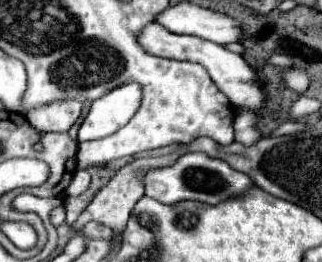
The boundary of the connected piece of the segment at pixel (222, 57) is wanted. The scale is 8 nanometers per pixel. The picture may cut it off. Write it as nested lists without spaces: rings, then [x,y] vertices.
[[[150,23],[148,27],[144,27],[138,33],[138,43],[146,49],[146,53],[156,55],[156,57],[166,57],[166,59],[178,59],[178,61],[190,61],[190,63],[200,63],[210,79],[216,83],[216,87],[230,99],[232,105],[236,105],[240,109],[240,117],[236,117],[234,121],[234,133],[236,133],[236,141],[240,141],[242,145],[250,145],[256,143],[262,135],[256,131],[254,123],[256,123],[256,115],[254,111],[260,109],[262,101],[264,101],[264,91],[262,85],[258,81],[256,71],[236,53],[226,51],[222,45],[214,45],[210,41],[198,39],[198,37],[188,37],[188,35],[176,35],[170,33],[166,29],[162,29],[158,23]]]

